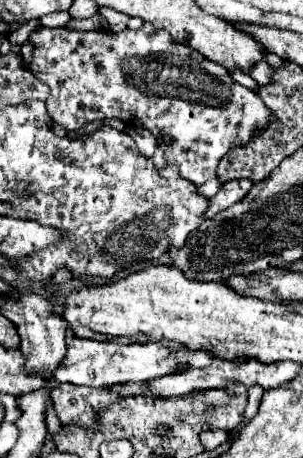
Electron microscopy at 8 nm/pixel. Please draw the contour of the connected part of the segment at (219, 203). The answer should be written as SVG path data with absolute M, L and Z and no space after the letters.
M232 179L232 181L228 181L228 183L212 197L210 207L208 207L208 211L206 211L204 217L210 219L210 217L214 217L216 213L220 213L220 211L228 209L230 205L238 203L238 201L250 191L252 185L254 185L254 183L252 183L250 179Z

